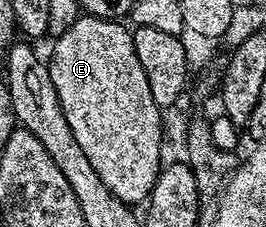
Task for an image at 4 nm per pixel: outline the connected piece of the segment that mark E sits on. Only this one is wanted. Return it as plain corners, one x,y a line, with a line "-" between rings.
96,16
78,17
67,32
56,39
53,46
53,59
48,59
51,84
59,96
63,116
75,136
75,144
83,148
83,156
95,170
99,180
120,202
134,204
144,203
148,199
157,173
161,171
161,114
162,107
155,104
151,96
151,84
147,84
147,72
135,56
133,35
128,25
120,26
120,21

